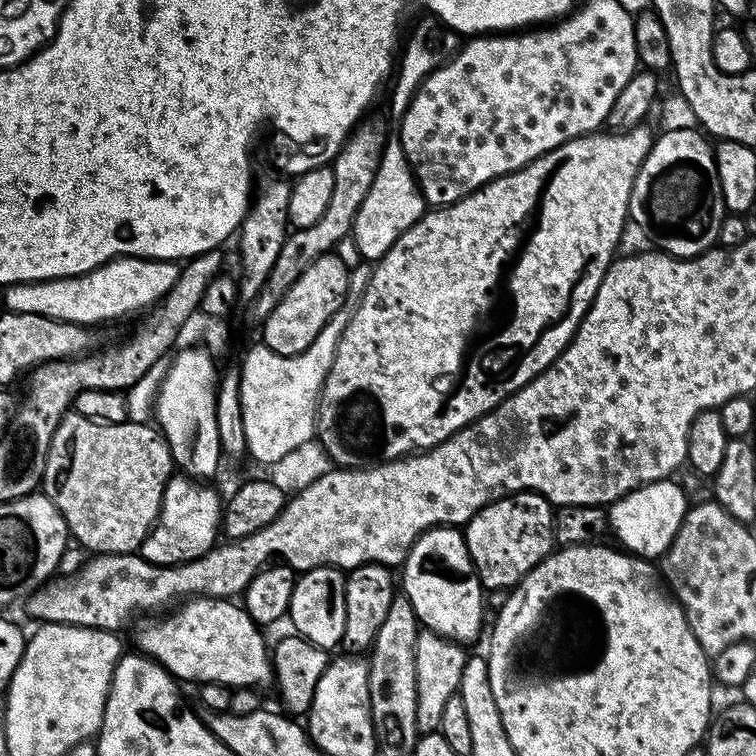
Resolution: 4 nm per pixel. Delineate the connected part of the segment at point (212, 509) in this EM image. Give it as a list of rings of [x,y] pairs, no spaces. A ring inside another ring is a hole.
[[[183,474],[173,475],[164,491],[162,506],[160,507],[160,518],[138,549],[138,555],[142,559],[158,565],[184,564],[190,560],[198,559],[199,556],[205,555],[214,547],[218,540],[216,539],[216,532],[218,536],[222,528],[222,496],[220,500],[219,494],[208,487],[212,486],[205,486],[203,483]]]

